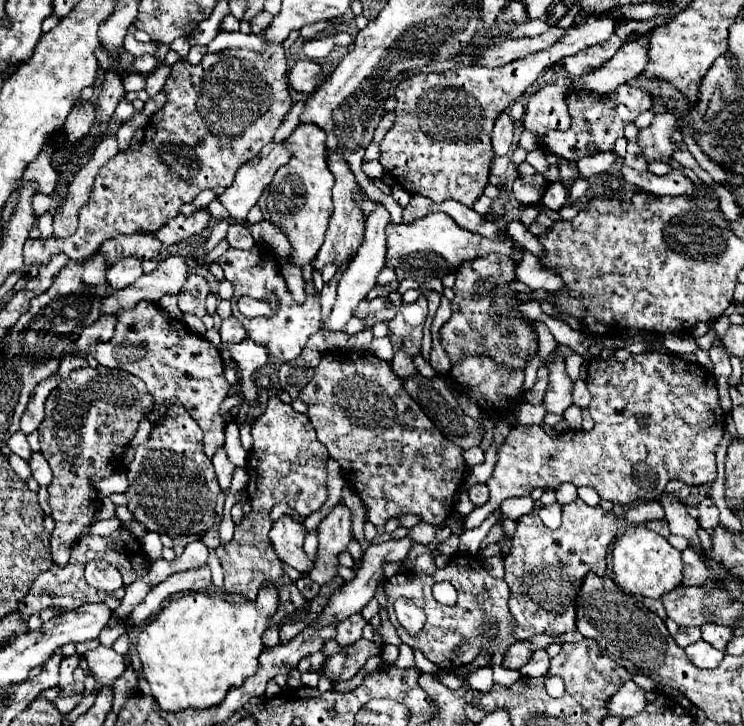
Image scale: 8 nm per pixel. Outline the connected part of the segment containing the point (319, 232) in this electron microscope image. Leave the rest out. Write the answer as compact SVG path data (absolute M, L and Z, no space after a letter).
M299 124L285 140L285 146L293 150L293 156L285 166L279 168L269 186L267 212L271 222L287 236L293 248L287 264L303 268L313 262L319 246L323 244L325 230L333 214L332 188L335 178L327 168L325 134L319 130L319 126Z

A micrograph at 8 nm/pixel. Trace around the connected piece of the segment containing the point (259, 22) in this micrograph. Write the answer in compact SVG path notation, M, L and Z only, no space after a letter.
M261 12L257 14L249 24L251 24L251 34L261 34L269 24L271 24L271 14L269 12Z

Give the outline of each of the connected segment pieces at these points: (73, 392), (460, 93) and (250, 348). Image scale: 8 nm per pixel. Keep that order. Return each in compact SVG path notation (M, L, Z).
M79 368L69 374L47 398L45 420L39 426L41 454L47 458L53 480L49 490L51 516L55 528L51 532L53 564L65 566L75 536L91 524L99 496L91 484L91 476L105 478L115 472L123 460L125 446L137 432L137 424L145 410L153 406L153 398L145 384L131 374L113 376L109 368Z
M611 10L601 14L591 14L587 20L575 24L569 28L569 34L559 38L551 48L543 52L535 52L531 56L513 60L501 68L485 68L485 66L461 66L451 68L443 74L417 74L413 78L403 80L397 90L397 106L395 106L395 124L389 128L381 142L381 158L385 172L397 180L403 190L409 194L421 194L433 202L445 202L455 200L465 206L473 206L475 200L483 194L483 188L487 186L489 178L489 164L493 160L493 148L491 148L491 130L497 120L497 116L515 100L519 100L527 88L537 80L537 76L557 64L561 58L577 54L583 48L601 44L609 40L609 36L615 32L615 26L623 22L625 18L619 18L617 14L611 14Z
M246 337L239 344L229 344L227 346L235 364L237 364L237 372L239 372L239 392L245 398L245 402L257 404L259 400L259 388L255 384L255 374L267 364L269 354L267 350L263 350L263 346L255 344L253 340Z

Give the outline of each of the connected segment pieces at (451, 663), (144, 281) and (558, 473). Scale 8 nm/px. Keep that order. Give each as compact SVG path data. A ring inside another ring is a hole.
M457 554L453 558L457 558L457 560L449 560L449 564L443 570L437 570L435 576L433 574L423 574L423 572L417 572L417 570L401 570L393 578L385 580L387 612L391 616L391 624L395 626L399 638L405 644L409 644L413 650L421 650L425 654L425 658L429 658L433 664L437 664L443 670L455 670L455 668L471 664L483 648L485 650L491 648L491 642L499 642L493 648L495 652L507 652L507 648L513 642L517 642L511 634L515 622L511 620L511 612L509 612L509 606L507 606L509 588L507 588L505 580L493 578L483 568L483 564L477 562L475 556L471 556L471 554ZM439 580L447 580L455 586L455 590L457 590L457 604L455 606L443 606L433 598L431 586ZM399 596L405 596L405 598L413 600L419 608L425 610L427 624L425 624L425 628L419 636L409 636L401 628L401 624L397 622L393 602ZM487 624L495 626L495 634L491 636L493 638L491 642L489 642L489 636L485 636L485 626Z
M169 256L167 260L159 262L155 272L143 274L131 286L103 298L101 314L117 312L121 308L133 308L137 300L143 300L143 298L157 302L165 294L179 294L187 278L187 272L189 272L189 264L185 262L185 258Z
M645 352L639 356L629 356L625 362L617 362L613 356L607 360L595 358L587 364L587 388L593 396L589 404L591 418L595 422L593 430L567 430L557 438L551 438L541 430L541 426L515 426L499 448L499 460L487 488L491 498L485 506L475 508L465 526L477 528L483 520L501 506L507 498L529 496L533 488L555 490L565 482L579 486L591 486L603 500L627 506L639 500L657 500L669 480L681 480L689 486L711 484L717 478L715 468L715 448L723 438L725 414L717 402L717 384L709 370L701 364L683 362L677 356L665 356L659 352Z

